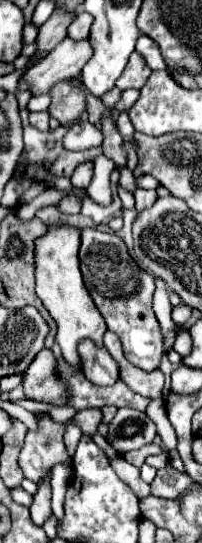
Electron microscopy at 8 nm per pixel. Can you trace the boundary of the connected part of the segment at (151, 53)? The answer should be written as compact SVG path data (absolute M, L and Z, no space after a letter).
M141 35L141 37L137 39L135 51L139 51L139 53L143 55L143 59L147 61L147 65L149 65L153 71L155 71L155 69L163 69L163 71L167 71L167 73L172 73L172 70L167 67L167 63L163 61L163 57L161 57L161 53L159 53L159 47L155 45L155 41L147 39L147 35Z

